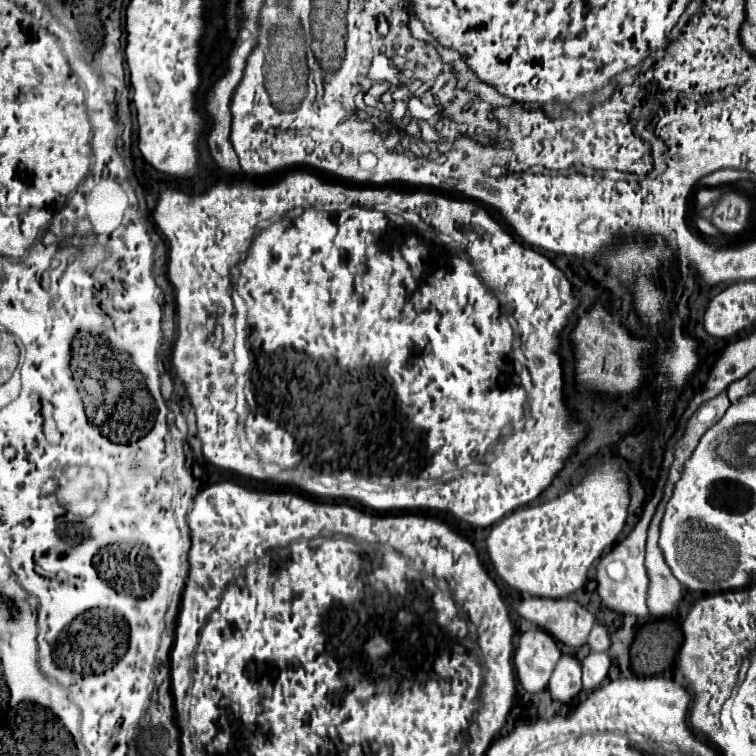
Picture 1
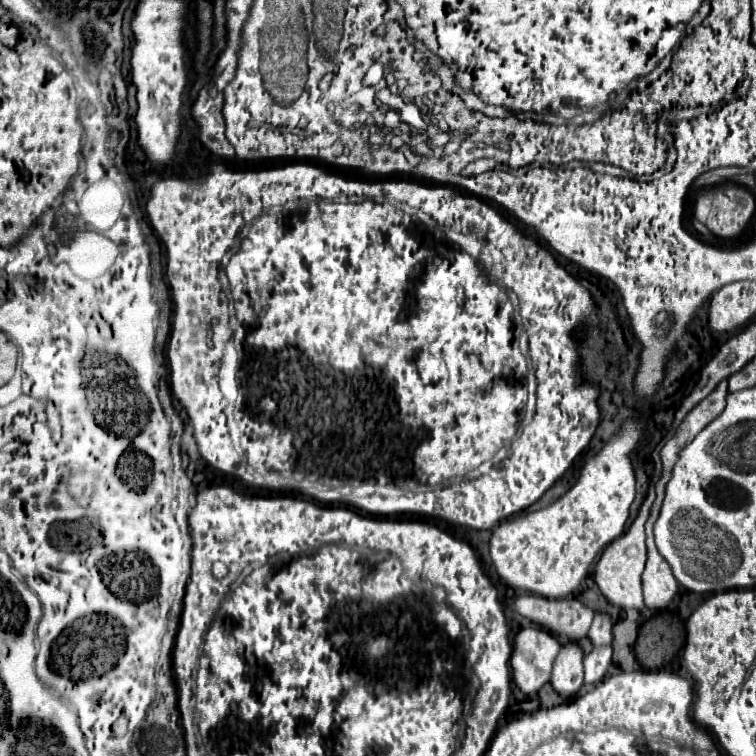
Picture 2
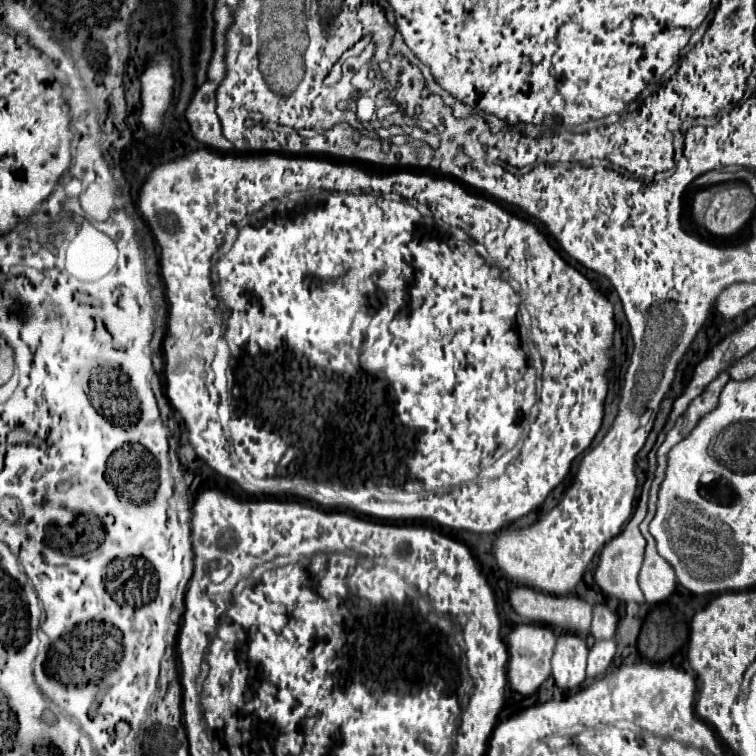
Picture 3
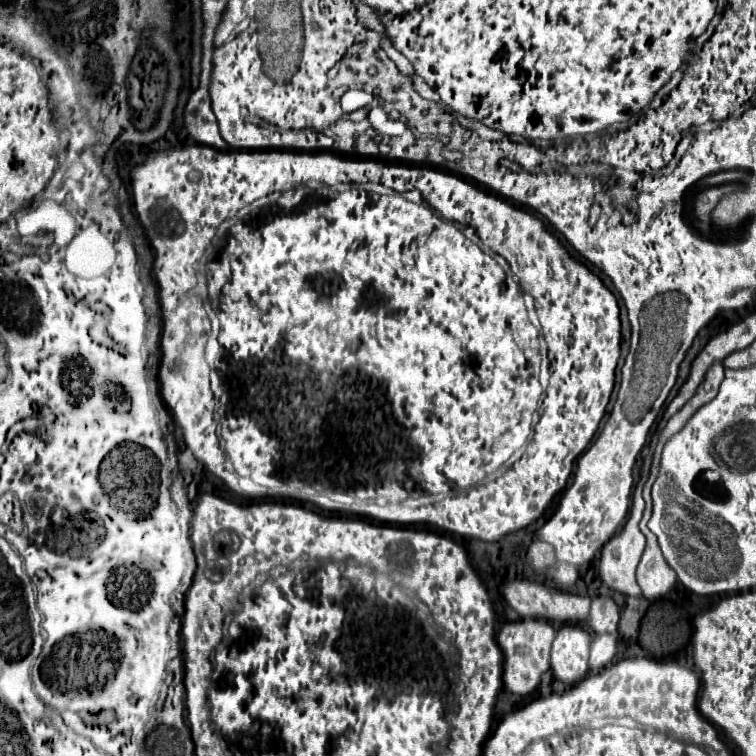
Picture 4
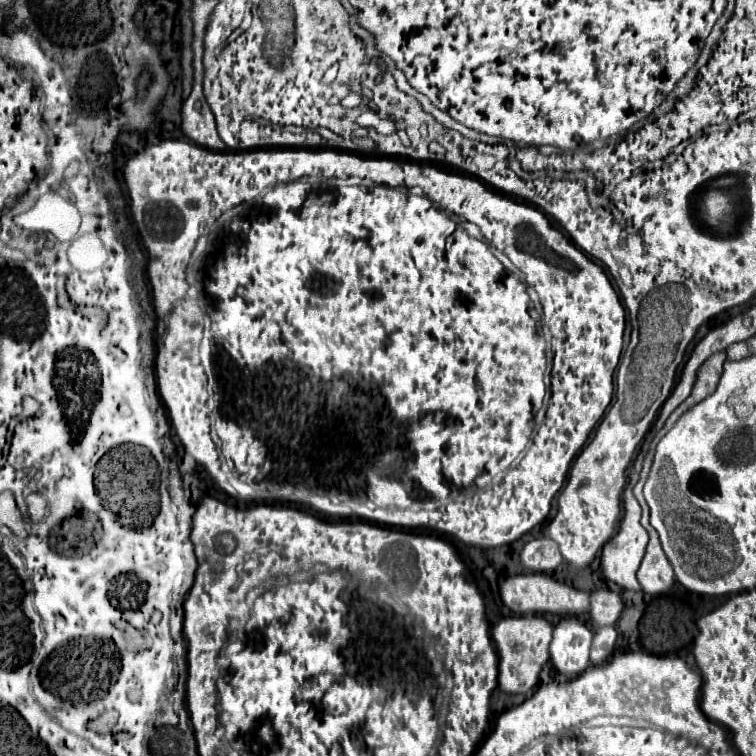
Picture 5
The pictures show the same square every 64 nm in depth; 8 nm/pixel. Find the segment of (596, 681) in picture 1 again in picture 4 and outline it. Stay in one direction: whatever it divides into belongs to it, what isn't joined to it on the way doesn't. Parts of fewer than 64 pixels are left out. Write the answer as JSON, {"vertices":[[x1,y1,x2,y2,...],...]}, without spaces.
{"vertices":[[596,634,590,646,590,670,604,668,616,652,616,634]]}

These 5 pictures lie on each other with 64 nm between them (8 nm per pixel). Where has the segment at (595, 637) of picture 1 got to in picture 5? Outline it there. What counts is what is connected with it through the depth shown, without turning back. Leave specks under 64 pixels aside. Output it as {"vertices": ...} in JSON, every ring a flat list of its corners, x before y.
{"vertices":[[598,588,592,592,590,596,590,618,592,618,592,624,594,626,612,626,616,624,622,608,624,608,624,602,622,602,622,596,614,590,608,590,608,588]]}

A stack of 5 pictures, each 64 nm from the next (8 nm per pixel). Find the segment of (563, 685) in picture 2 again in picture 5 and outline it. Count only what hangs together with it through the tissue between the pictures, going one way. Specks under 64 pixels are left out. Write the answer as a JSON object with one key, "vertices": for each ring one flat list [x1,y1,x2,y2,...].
{"vertices":[[574,616,562,618,554,626,554,638,552,638,552,644,550,644,550,660,552,660,554,668,560,670,568,678,578,676,580,672,584,672,590,666,590,658,588,658,590,644,592,644,592,630,584,622,580,622]]}

